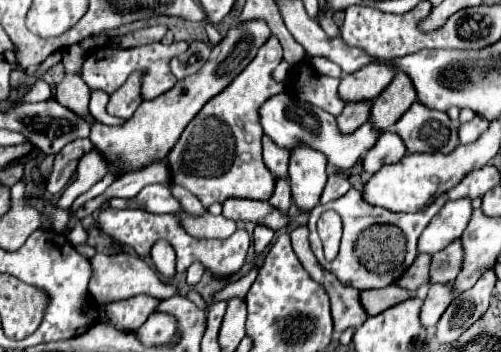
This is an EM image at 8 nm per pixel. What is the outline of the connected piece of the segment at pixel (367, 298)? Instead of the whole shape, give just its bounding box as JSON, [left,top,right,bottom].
[360,285,410,317]

